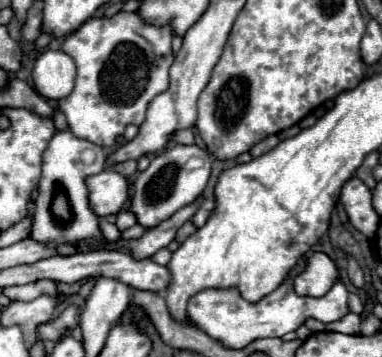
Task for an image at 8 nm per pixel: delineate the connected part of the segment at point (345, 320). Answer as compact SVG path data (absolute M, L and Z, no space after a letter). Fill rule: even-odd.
M345 314L343 318L325 324L325 330L329 330L329 332L343 332L343 334L359 334L361 332L359 324L361 324L361 318L357 314Z

